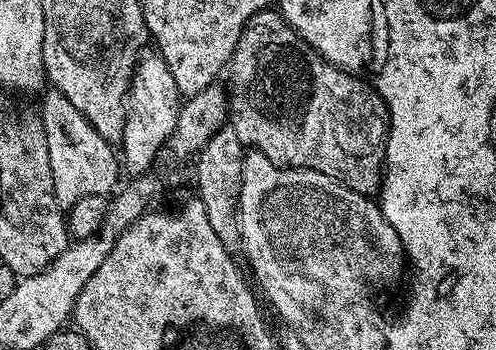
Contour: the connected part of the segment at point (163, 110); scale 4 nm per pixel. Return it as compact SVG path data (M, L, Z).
M144 50L131 74L131 87L127 90L127 115L123 118L121 163L128 176L136 177L152 170L151 162L161 155L161 148L177 125L180 106L181 96L173 81L173 73L169 73L169 65L165 65L163 58L154 50Z

